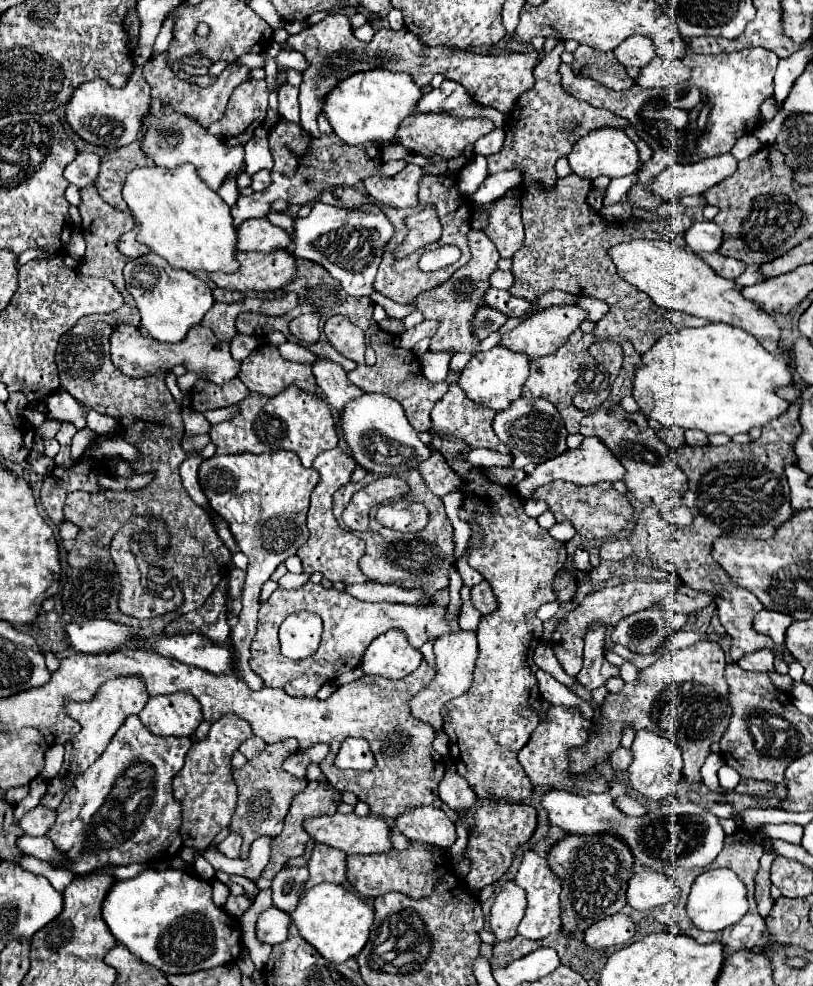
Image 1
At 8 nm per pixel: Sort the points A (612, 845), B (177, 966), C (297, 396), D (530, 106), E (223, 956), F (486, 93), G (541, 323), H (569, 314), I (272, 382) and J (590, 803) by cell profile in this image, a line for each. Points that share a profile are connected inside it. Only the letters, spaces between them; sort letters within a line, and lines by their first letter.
A
B E
C
D
F
G H
I
J

